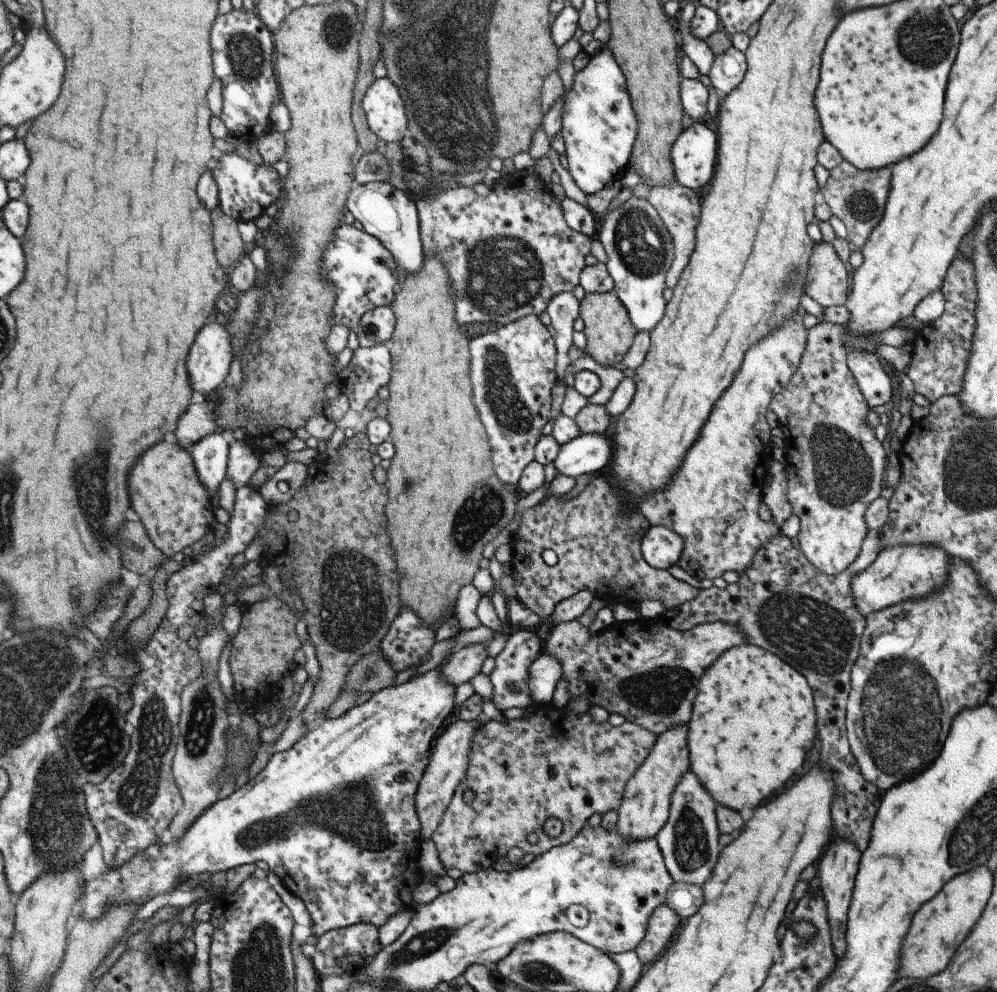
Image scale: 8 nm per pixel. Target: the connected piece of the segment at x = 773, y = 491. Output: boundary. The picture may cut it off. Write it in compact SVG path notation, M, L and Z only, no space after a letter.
M773 460L767 468L770 475L770 485L762 490L762 503L769 508L771 521L779 528L788 517L793 515L791 506L785 497L786 481L783 473L784 467Z

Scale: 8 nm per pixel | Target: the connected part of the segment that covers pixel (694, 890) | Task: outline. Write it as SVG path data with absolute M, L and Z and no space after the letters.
M673 881L663 902L679 918L689 918L701 906L701 890L697 886Z

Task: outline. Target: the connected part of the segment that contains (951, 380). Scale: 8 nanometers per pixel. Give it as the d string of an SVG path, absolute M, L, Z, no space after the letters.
M957 256L951 262L951 268L947 268L943 276L941 294L944 299L943 313L915 332L911 343L911 360L904 370L913 383L913 391L925 397L930 404L941 396L959 393L966 368L974 328L976 291L972 265L965 258Z

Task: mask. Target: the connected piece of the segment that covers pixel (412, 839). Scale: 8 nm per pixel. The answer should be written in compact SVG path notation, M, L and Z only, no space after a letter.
M445 656L437 668L429 670L421 676L409 678L407 682L392 685L391 687L379 690L374 693L369 700L353 706L348 712L335 719L326 719L312 726L309 731L297 740L288 750L277 752L269 758L267 765L256 776L241 786L235 788L232 794L223 800L217 800L211 806L205 808L202 814L197 816L197 819L186 828L185 833L179 839L165 836L163 844L153 846L153 850L145 850L136 853L128 862L122 866L108 868L107 872L99 878L91 880L82 886L82 891L76 901L76 908L73 912L73 918L80 916L81 919L87 919L92 922L95 919L103 917L103 914L111 907L119 907L122 905L143 905L156 895L171 891L176 885L179 885L186 879L197 878L198 874L203 872L219 872L228 871L232 868L237 868L243 864L255 863L263 861L269 867L269 871L275 873L281 879L285 888L293 895L301 899L305 903L305 908L311 917L312 929L311 935L319 937L321 934L328 932L330 929L341 929L356 923L370 923L378 928L392 913L398 911L411 912L413 902L410 895L414 887L420 882L421 876L418 861L420 858L420 845L422 837L420 836L420 825L416 811L414 808L415 792L418 788L419 780L422 778L426 765L429 761L431 751L431 740L437 734L439 726L443 724L443 720L449 716L449 713L454 707L454 686L444 681L441 675L441 664L448 662L449 656Z

